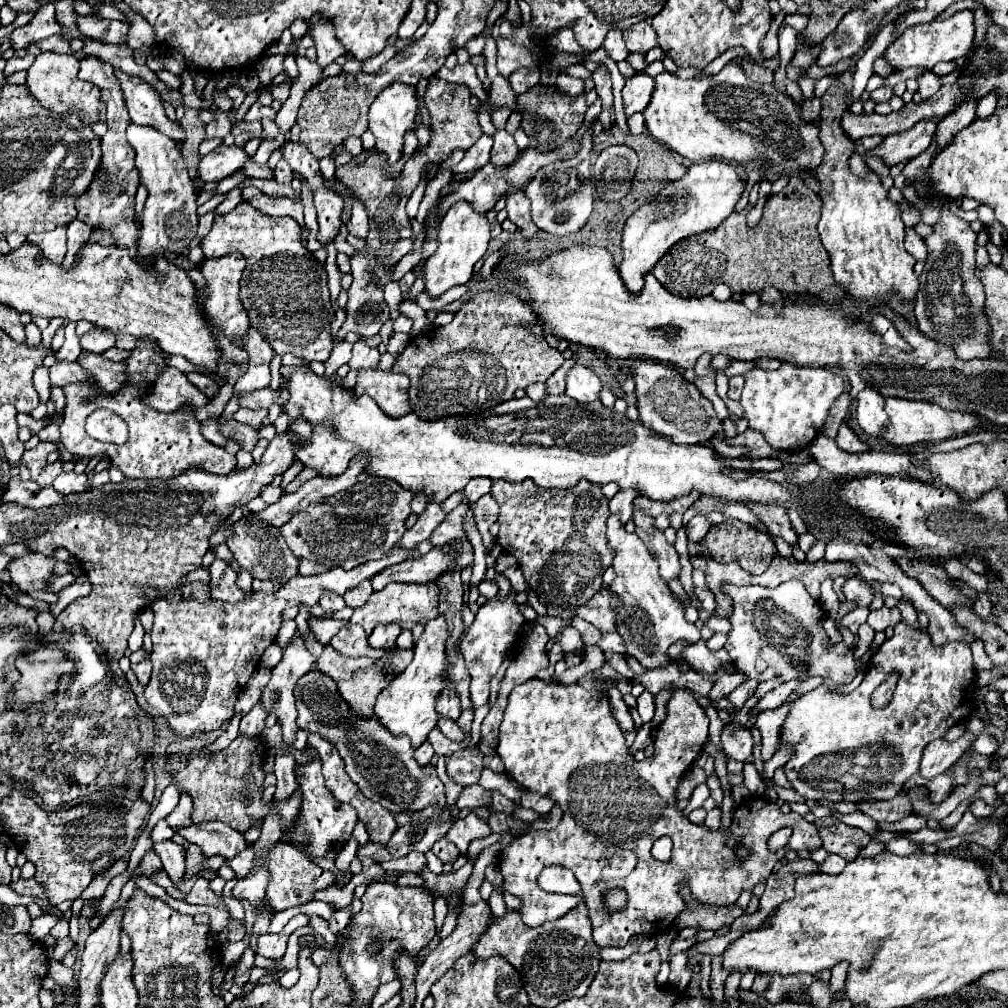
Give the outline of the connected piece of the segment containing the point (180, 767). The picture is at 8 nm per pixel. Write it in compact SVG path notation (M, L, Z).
M240 735L230 743L228 749L220 753L206 753L204 749L192 751L186 755L176 755L170 757L166 769L170 771L172 779L180 783L182 791L192 793L194 799L194 813L192 821L194 823L206 823L206 821L222 821L230 825L234 831L248 831L250 827L258 825L260 821L266 819L266 815L280 815L280 829L282 837L280 841L290 843L286 839L286 833L290 831L292 823L296 823L296 817L300 813L300 791L294 791L286 801L282 803L264 803L262 801L262 791L264 791L264 771L262 771L262 751L264 751L264 741L262 739L252 739L246 735Z

